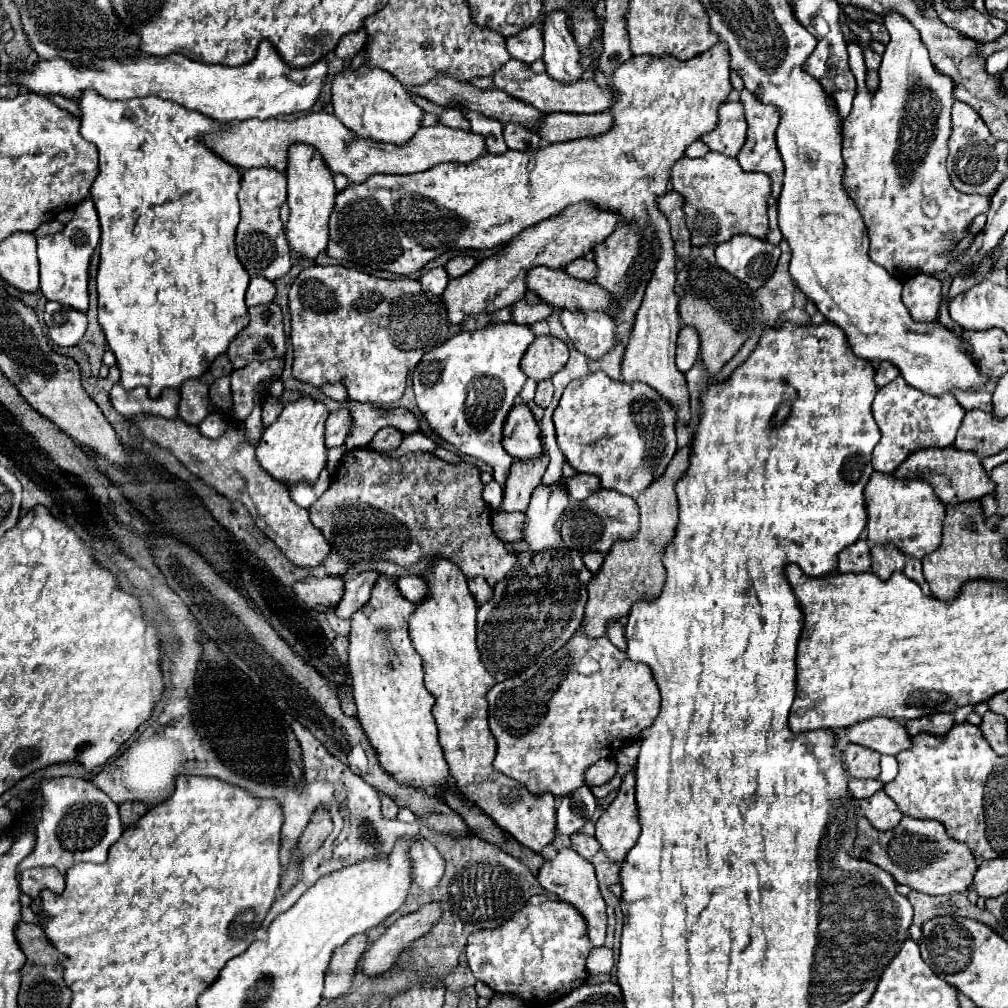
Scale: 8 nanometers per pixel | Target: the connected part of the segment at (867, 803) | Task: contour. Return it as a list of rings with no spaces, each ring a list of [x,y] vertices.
[[[878,790],[874,796],[860,802],[860,814],[866,816],[870,820],[870,824],[882,832],[898,826],[898,822],[902,818],[900,808],[882,790]]]

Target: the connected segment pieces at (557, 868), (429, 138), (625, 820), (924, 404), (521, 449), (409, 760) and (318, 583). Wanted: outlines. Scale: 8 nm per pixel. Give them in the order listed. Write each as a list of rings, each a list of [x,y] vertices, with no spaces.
[[[560,850],[556,854],[556,858],[544,862],[544,868],[540,868],[540,874],[538,874],[538,882],[544,886],[544,890],[556,894],[562,902],[574,906],[586,920],[586,930],[588,930],[590,942],[596,948],[604,946],[606,926],[608,926],[608,922],[606,922],[606,902],[604,902],[604,898],[598,890],[594,866],[588,860],[578,856],[574,850]]]
[[[310,112],[292,122],[284,120],[244,120],[240,124],[230,124],[224,132],[214,132],[202,136],[202,144],[206,144],[216,156],[226,160],[236,168],[276,168],[278,172],[286,172],[288,166],[288,148],[292,144],[310,144],[314,146],[324,164],[334,174],[344,174],[352,184],[362,184],[374,174],[416,174],[434,168],[440,162],[472,162],[484,154],[484,138],[474,132],[454,130],[442,124],[420,128],[412,140],[396,146],[374,140],[364,140],[348,130],[334,114],[326,112]]]
[[[634,774],[624,778],[616,800],[608,806],[608,810],[596,822],[596,840],[606,852],[608,860],[614,864],[622,864],[628,850],[636,844],[640,836],[638,824],[638,808],[634,802]]]
[[[902,376],[878,390],[872,410],[874,420],[882,432],[882,438],[874,448],[872,466],[876,472],[884,474],[892,474],[916,450],[952,446],[966,414],[966,410],[956,402],[952,394],[930,396],[926,392],[920,392],[918,388],[912,388]]]
[[[514,404],[504,426],[504,450],[514,460],[534,460],[542,456],[540,426],[526,404]]]
[[[380,576],[370,600],[352,616],[348,646],[350,688],[358,708],[356,718],[376,750],[380,766],[400,784],[440,798],[450,782],[450,774],[432,716],[434,696],[424,686],[422,660],[408,636],[408,616],[414,608],[416,604],[396,592],[392,580]]]
[[[308,576],[294,584],[294,594],[310,610],[330,612],[338,606],[344,594],[344,580],[340,576]]]

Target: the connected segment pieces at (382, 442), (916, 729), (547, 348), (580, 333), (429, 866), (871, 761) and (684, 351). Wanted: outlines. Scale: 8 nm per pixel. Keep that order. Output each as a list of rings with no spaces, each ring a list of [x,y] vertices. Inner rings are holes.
[[[382,428],[372,438],[372,448],[378,452],[390,452],[396,450],[402,442],[402,432],[396,428]]]
[[[942,712],[942,714],[934,714],[934,716],[926,716],[906,722],[906,730],[910,736],[916,736],[920,732],[930,732],[930,734],[942,736],[952,726],[954,726],[954,713],[952,712]]]
[[[536,336],[534,344],[526,350],[522,358],[522,372],[536,380],[548,380],[556,372],[560,372],[568,362],[568,346],[566,342],[554,336]]]
[[[560,310],[560,322],[574,348],[588,358],[600,358],[616,344],[614,320],[606,312]]]
[[[416,836],[410,848],[410,858],[414,868],[414,882],[420,884],[424,890],[432,890],[444,874],[444,858],[440,856],[440,852],[434,848],[432,842]]]
[[[848,744],[842,756],[844,768],[852,778],[878,778],[880,774],[880,754],[868,752],[856,744]]]
[[[682,326],[678,334],[678,348],[676,348],[676,366],[680,372],[688,372],[694,362],[698,360],[700,352],[700,338],[694,326]]]

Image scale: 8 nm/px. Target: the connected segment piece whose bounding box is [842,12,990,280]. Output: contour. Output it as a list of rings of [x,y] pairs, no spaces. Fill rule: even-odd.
[[[886,12],[886,14],[882,14],[882,24],[888,28],[888,32],[890,32],[890,42],[888,42],[888,46],[886,46],[886,52],[884,52],[884,56],[882,56],[882,64],[880,64],[880,70],[878,70],[878,74],[880,74],[880,88],[874,92],[874,94],[870,94],[868,92],[868,88],[866,88],[866,84],[864,84],[864,80],[866,80],[866,66],[864,66],[864,54],[862,54],[862,48],[860,46],[854,46],[854,44],[848,44],[848,62],[850,62],[850,70],[852,70],[852,74],[854,74],[854,78],[856,78],[856,96],[854,96],[854,106],[852,106],[852,112],[850,112],[850,116],[844,120],[844,126],[842,126],[842,136],[844,136],[844,140],[842,140],[842,158],[844,158],[844,188],[848,190],[848,196],[854,200],[854,204],[856,204],[856,208],[860,210],[860,214],[862,214],[862,220],[864,220],[864,224],[866,224],[866,230],[868,230],[868,238],[870,238],[870,258],[876,262],[876,264],[880,264],[880,266],[884,266],[892,276],[896,276],[896,278],[900,278],[900,280],[906,280],[906,278],[910,278],[910,276],[914,276],[914,274],[934,274],[934,272],[944,272],[954,260],[948,256],[948,252],[968,234],[968,224],[972,222],[972,218],[976,218],[978,214],[984,214],[984,212],[988,212],[988,208],[990,208],[990,200],[986,198],[986,196],[968,196],[968,194],[962,194],[962,192],[958,192],[954,186],[952,186],[952,180],[950,180],[950,176],[948,176],[948,170],[946,170],[946,156],[948,156],[948,138],[950,138],[950,134],[952,134],[952,122],[950,122],[950,114],[952,114],[952,106],[954,106],[954,82],[948,78],[948,76],[944,76],[944,74],[940,74],[936,68],[934,68],[934,64],[930,62],[930,58],[928,58],[928,50],[926,50],[926,46],[922,44],[922,40],[920,40],[920,32],[904,18],[904,16],[900,16],[900,12]]]

